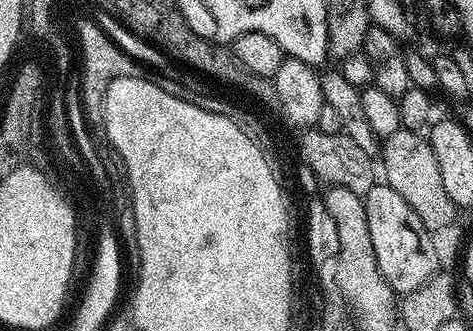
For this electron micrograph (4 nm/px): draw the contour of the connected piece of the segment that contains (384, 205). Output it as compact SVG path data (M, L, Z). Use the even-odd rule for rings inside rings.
M377 183L362 194L365 216L369 218L369 235L373 239L373 255L377 255L377 267L396 294L412 293L440 272L439 249L435 246L432 230L417 219L417 211L393 191L386 183Z

